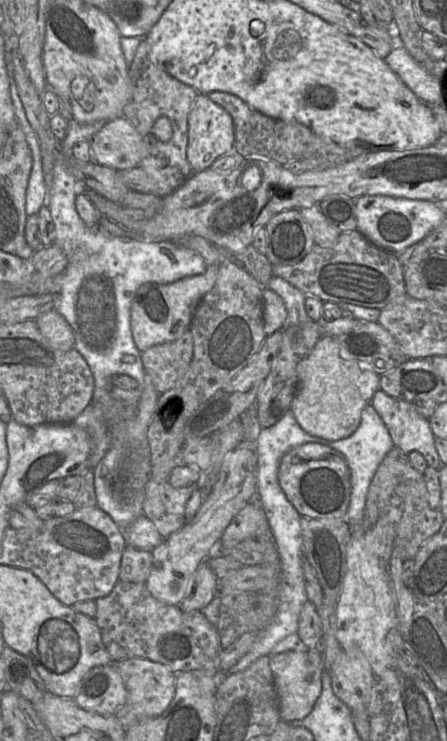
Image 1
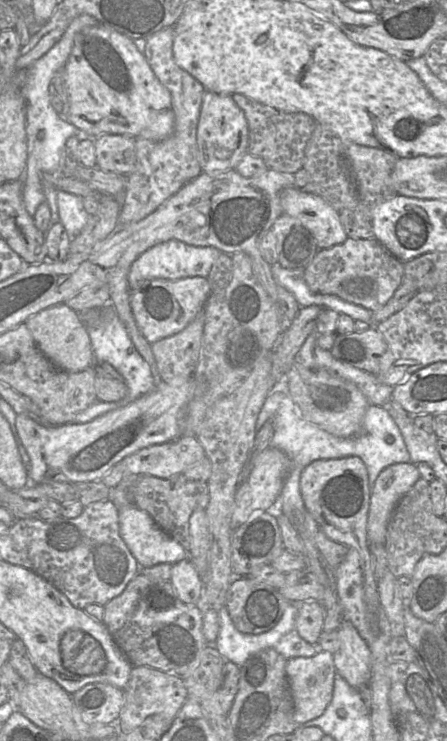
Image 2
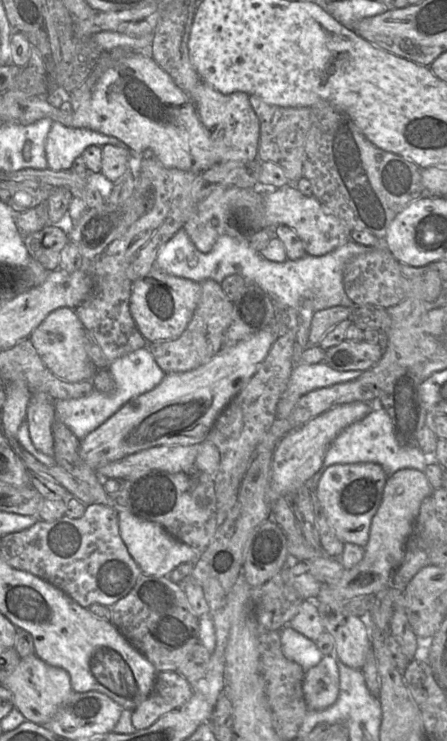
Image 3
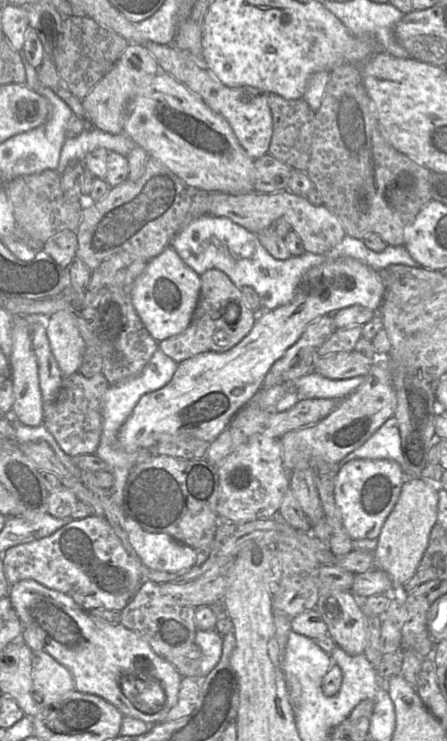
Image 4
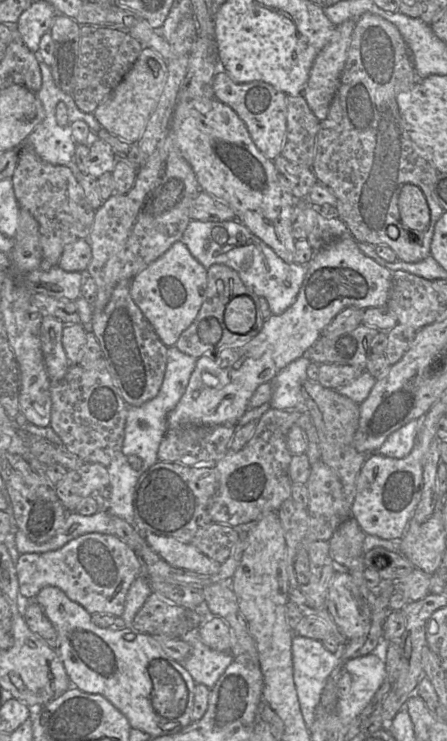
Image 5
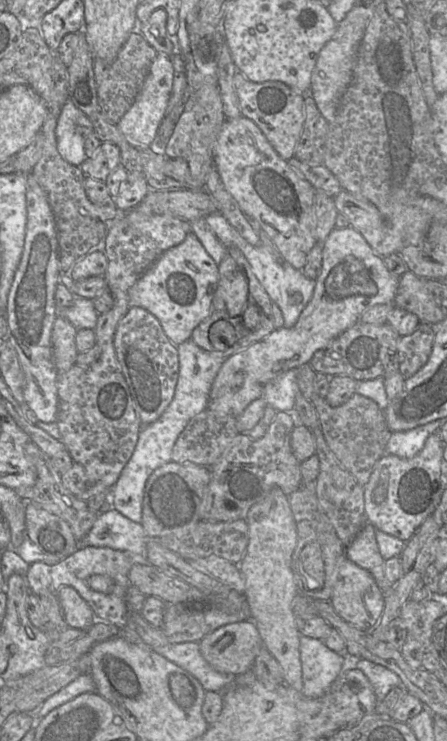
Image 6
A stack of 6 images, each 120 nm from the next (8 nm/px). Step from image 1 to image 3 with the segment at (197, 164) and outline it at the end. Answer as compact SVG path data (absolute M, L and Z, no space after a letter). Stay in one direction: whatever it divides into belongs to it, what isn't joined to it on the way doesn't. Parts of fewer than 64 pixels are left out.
M201 80L191 93L201 123L210 134L218 161L236 161L250 164L258 162L260 135L259 119L254 112L249 95L244 92L222 94Z

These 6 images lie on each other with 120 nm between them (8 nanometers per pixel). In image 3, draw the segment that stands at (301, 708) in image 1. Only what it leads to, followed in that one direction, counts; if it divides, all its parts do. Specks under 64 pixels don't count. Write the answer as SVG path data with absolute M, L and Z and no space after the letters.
M324 655L314 667L304 672L303 694L310 710L331 706L339 695L339 671L334 655Z

